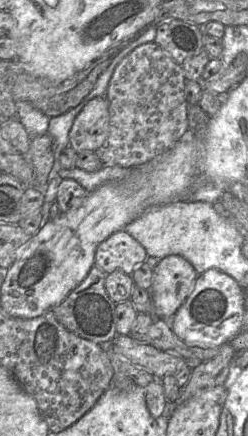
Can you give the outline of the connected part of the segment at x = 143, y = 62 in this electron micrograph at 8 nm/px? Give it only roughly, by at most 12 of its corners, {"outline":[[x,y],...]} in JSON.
{"outline":[[156,43],[116,67],[104,165],[133,168],[188,130],[185,76]]}

